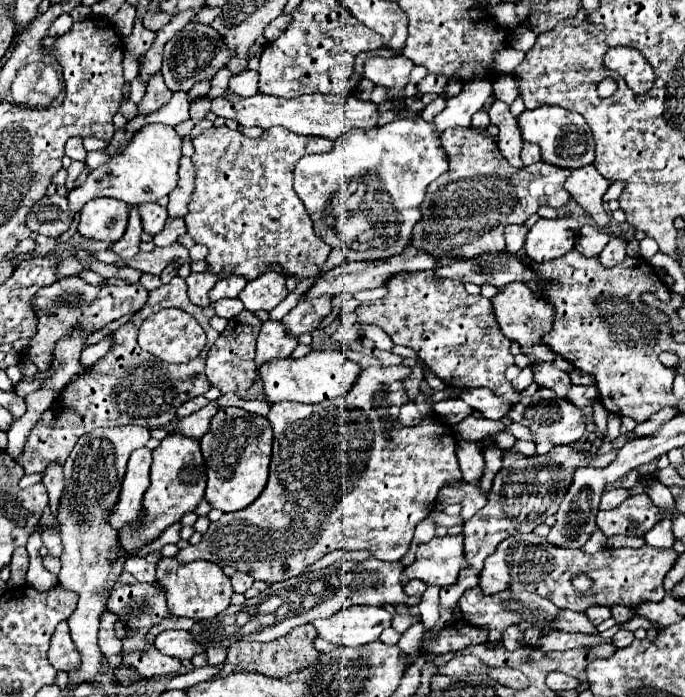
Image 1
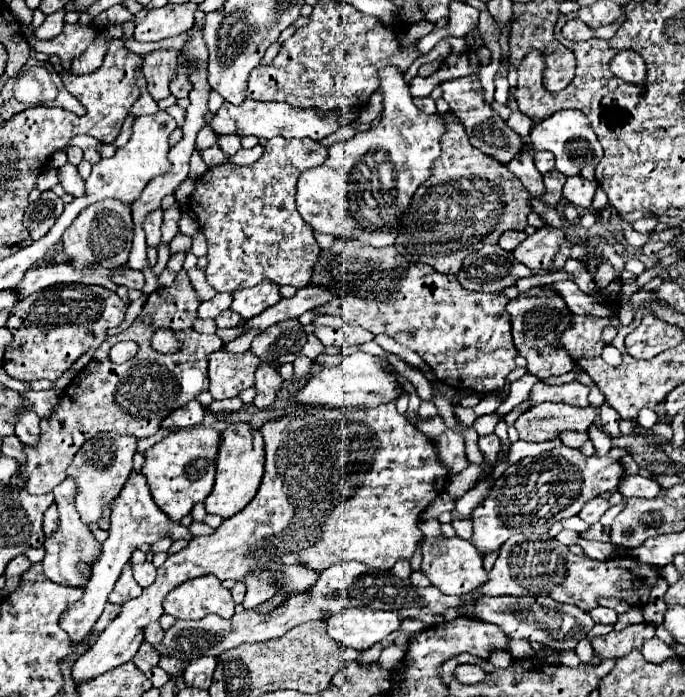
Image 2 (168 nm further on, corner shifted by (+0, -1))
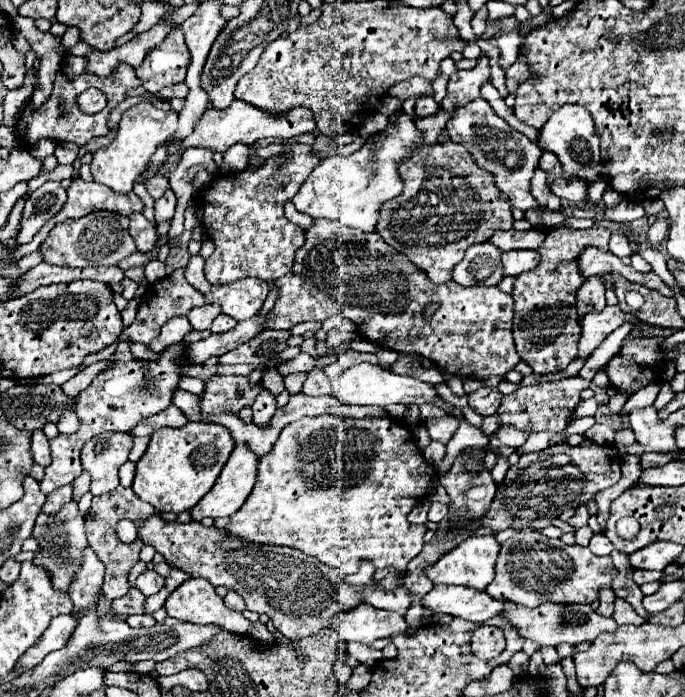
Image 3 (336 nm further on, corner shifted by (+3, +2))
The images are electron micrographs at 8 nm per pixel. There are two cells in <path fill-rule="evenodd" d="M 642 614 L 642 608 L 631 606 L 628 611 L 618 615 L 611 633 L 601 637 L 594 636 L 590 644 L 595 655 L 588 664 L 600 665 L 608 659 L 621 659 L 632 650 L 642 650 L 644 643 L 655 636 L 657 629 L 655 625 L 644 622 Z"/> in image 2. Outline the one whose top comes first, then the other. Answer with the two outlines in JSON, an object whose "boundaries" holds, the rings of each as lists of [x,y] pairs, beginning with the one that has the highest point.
{"boundaries":[[[[631,606],[628,611],[624,611],[624,613],[618,615],[618,620],[613,626],[614,630],[621,631],[628,627],[628,625],[635,625],[644,622],[645,619],[642,614],[642,608]]],[[[642,622],[628,625],[624,630],[613,630],[601,637],[594,636],[590,644],[594,648],[594,657],[590,665],[600,665],[608,659],[617,660],[629,655],[632,650],[642,650],[644,643],[655,636],[657,627],[651,623]]]]}

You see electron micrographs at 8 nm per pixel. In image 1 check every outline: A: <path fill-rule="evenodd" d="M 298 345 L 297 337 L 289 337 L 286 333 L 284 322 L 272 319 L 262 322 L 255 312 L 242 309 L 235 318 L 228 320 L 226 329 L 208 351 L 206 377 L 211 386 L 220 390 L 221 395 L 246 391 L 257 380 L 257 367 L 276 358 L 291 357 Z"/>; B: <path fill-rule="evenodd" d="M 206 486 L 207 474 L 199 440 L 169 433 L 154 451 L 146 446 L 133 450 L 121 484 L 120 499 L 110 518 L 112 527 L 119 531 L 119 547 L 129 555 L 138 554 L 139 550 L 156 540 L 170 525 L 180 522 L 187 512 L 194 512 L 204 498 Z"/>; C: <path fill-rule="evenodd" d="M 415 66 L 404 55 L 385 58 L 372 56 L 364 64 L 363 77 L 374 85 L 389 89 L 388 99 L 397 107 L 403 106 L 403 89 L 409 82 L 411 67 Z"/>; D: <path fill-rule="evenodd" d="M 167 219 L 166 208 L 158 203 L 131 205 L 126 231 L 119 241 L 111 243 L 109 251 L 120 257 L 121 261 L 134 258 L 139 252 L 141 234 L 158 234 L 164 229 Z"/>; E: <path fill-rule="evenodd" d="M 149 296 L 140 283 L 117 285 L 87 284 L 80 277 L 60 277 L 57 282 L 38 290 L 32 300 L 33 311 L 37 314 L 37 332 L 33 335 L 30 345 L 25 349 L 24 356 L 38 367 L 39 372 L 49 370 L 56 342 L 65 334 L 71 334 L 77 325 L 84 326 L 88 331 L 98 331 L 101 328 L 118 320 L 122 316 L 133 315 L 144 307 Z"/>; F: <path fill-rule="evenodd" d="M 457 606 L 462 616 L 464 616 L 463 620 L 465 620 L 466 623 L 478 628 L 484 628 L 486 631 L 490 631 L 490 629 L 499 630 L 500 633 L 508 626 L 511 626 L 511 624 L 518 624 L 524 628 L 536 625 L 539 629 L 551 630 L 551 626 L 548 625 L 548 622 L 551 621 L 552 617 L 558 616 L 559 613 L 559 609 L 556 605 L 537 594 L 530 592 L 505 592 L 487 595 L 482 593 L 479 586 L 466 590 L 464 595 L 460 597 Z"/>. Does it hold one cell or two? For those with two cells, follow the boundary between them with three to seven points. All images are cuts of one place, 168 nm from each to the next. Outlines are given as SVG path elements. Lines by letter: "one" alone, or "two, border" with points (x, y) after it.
A: two, border (263, 322), (254, 347), (256, 367)
B: two, border (152, 451), (149, 483), (143, 493), (138, 521), (135, 524), (125, 524), (118, 530)
C: one
D: two, border (136, 205), (135, 208), (138, 211), (143, 232)
E: one
F: one

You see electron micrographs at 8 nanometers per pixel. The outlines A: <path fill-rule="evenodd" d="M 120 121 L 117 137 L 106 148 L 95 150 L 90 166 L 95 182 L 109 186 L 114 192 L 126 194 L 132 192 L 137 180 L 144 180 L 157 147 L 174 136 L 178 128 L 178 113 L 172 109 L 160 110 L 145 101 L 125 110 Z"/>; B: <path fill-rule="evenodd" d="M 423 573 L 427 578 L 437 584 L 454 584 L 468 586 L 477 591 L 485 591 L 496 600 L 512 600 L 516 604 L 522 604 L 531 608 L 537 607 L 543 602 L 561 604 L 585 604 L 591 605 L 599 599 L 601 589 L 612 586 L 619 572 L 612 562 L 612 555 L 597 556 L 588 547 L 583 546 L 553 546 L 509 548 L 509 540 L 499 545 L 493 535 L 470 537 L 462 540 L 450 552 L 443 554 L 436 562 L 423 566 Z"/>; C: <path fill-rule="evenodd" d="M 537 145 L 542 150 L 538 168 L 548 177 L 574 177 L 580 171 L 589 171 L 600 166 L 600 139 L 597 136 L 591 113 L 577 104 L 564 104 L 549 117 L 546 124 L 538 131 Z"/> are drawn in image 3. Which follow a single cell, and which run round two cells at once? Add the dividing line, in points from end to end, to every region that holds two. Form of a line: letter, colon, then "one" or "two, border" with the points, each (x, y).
A: one
B: two, border (500, 545), (496, 555), (493, 578), (484, 587), (484, 590)
C: two, border (542, 151), (550, 151), (556, 157), (562, 175)

